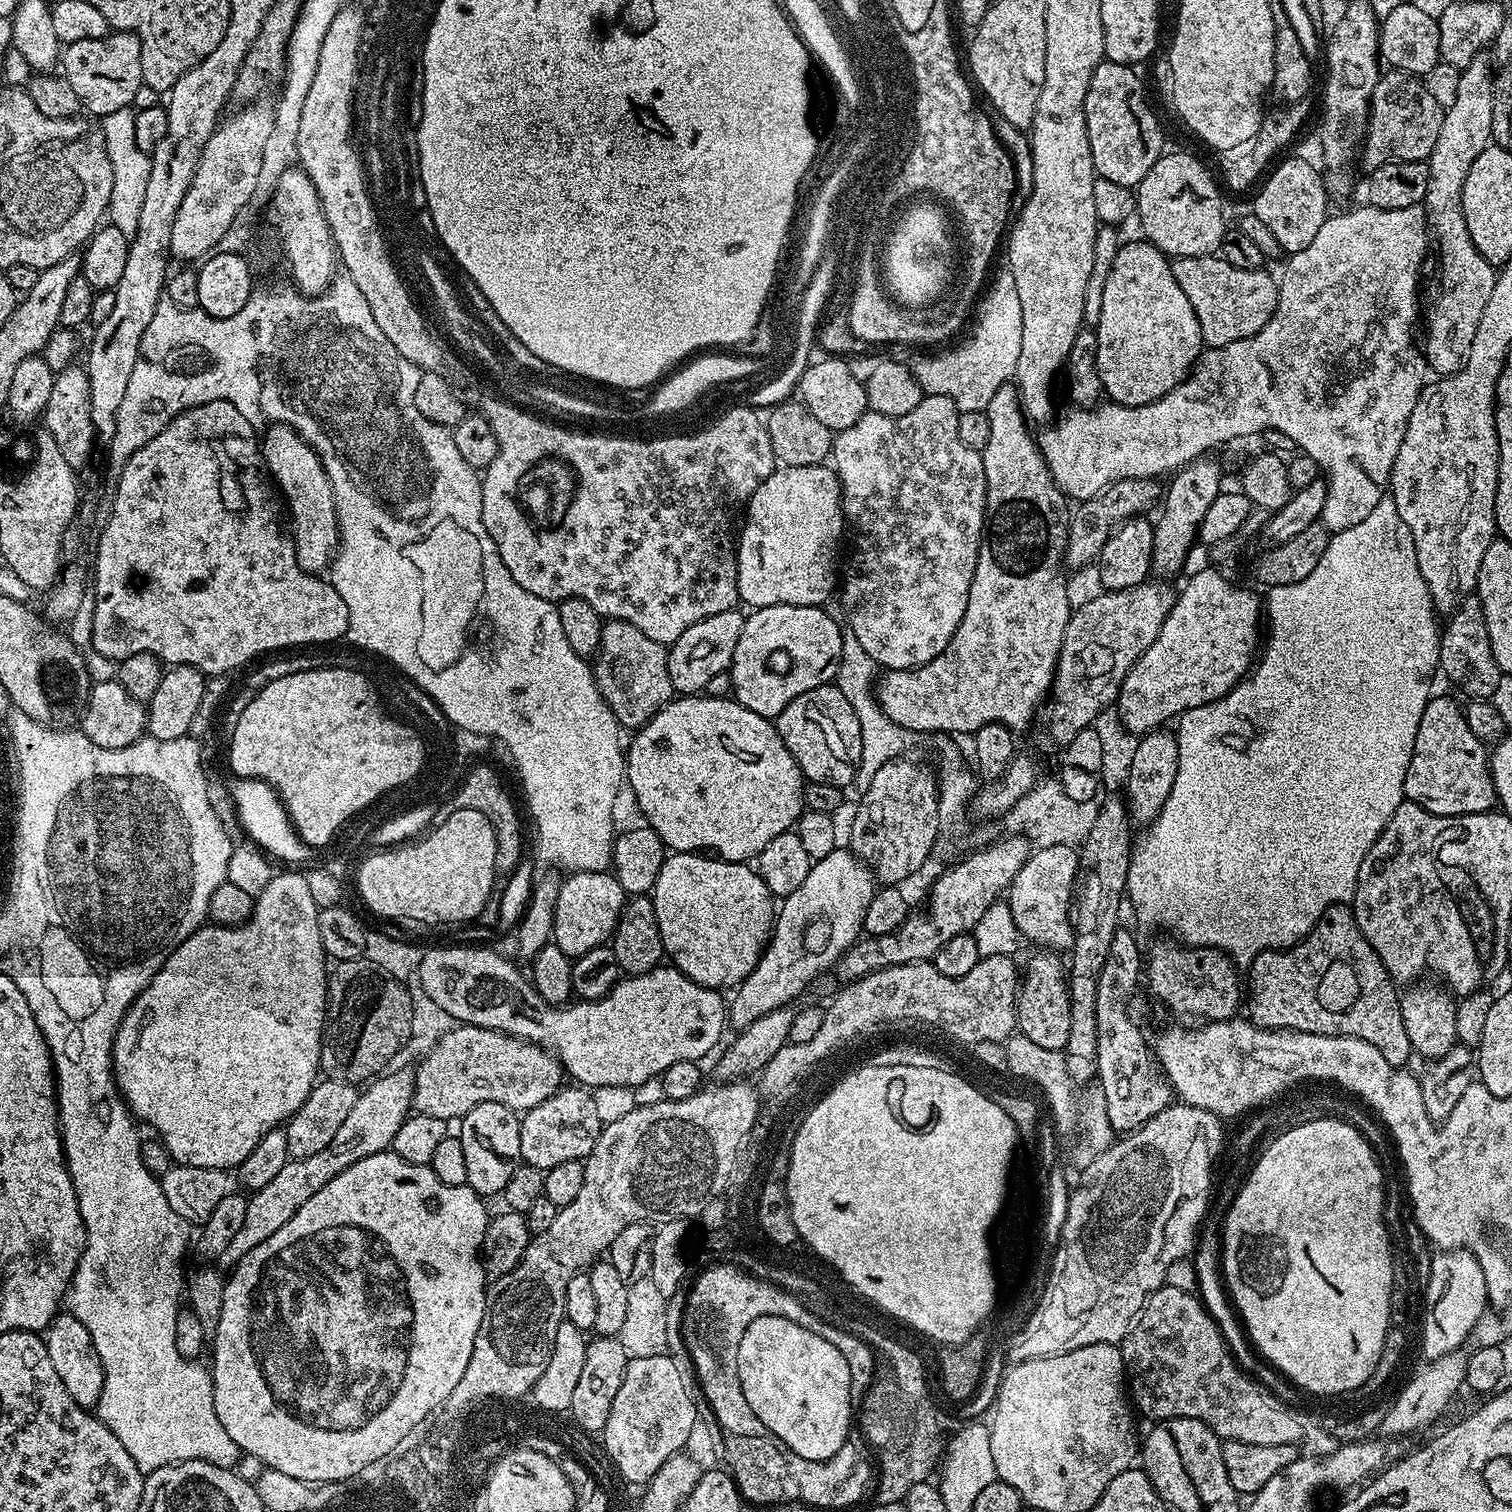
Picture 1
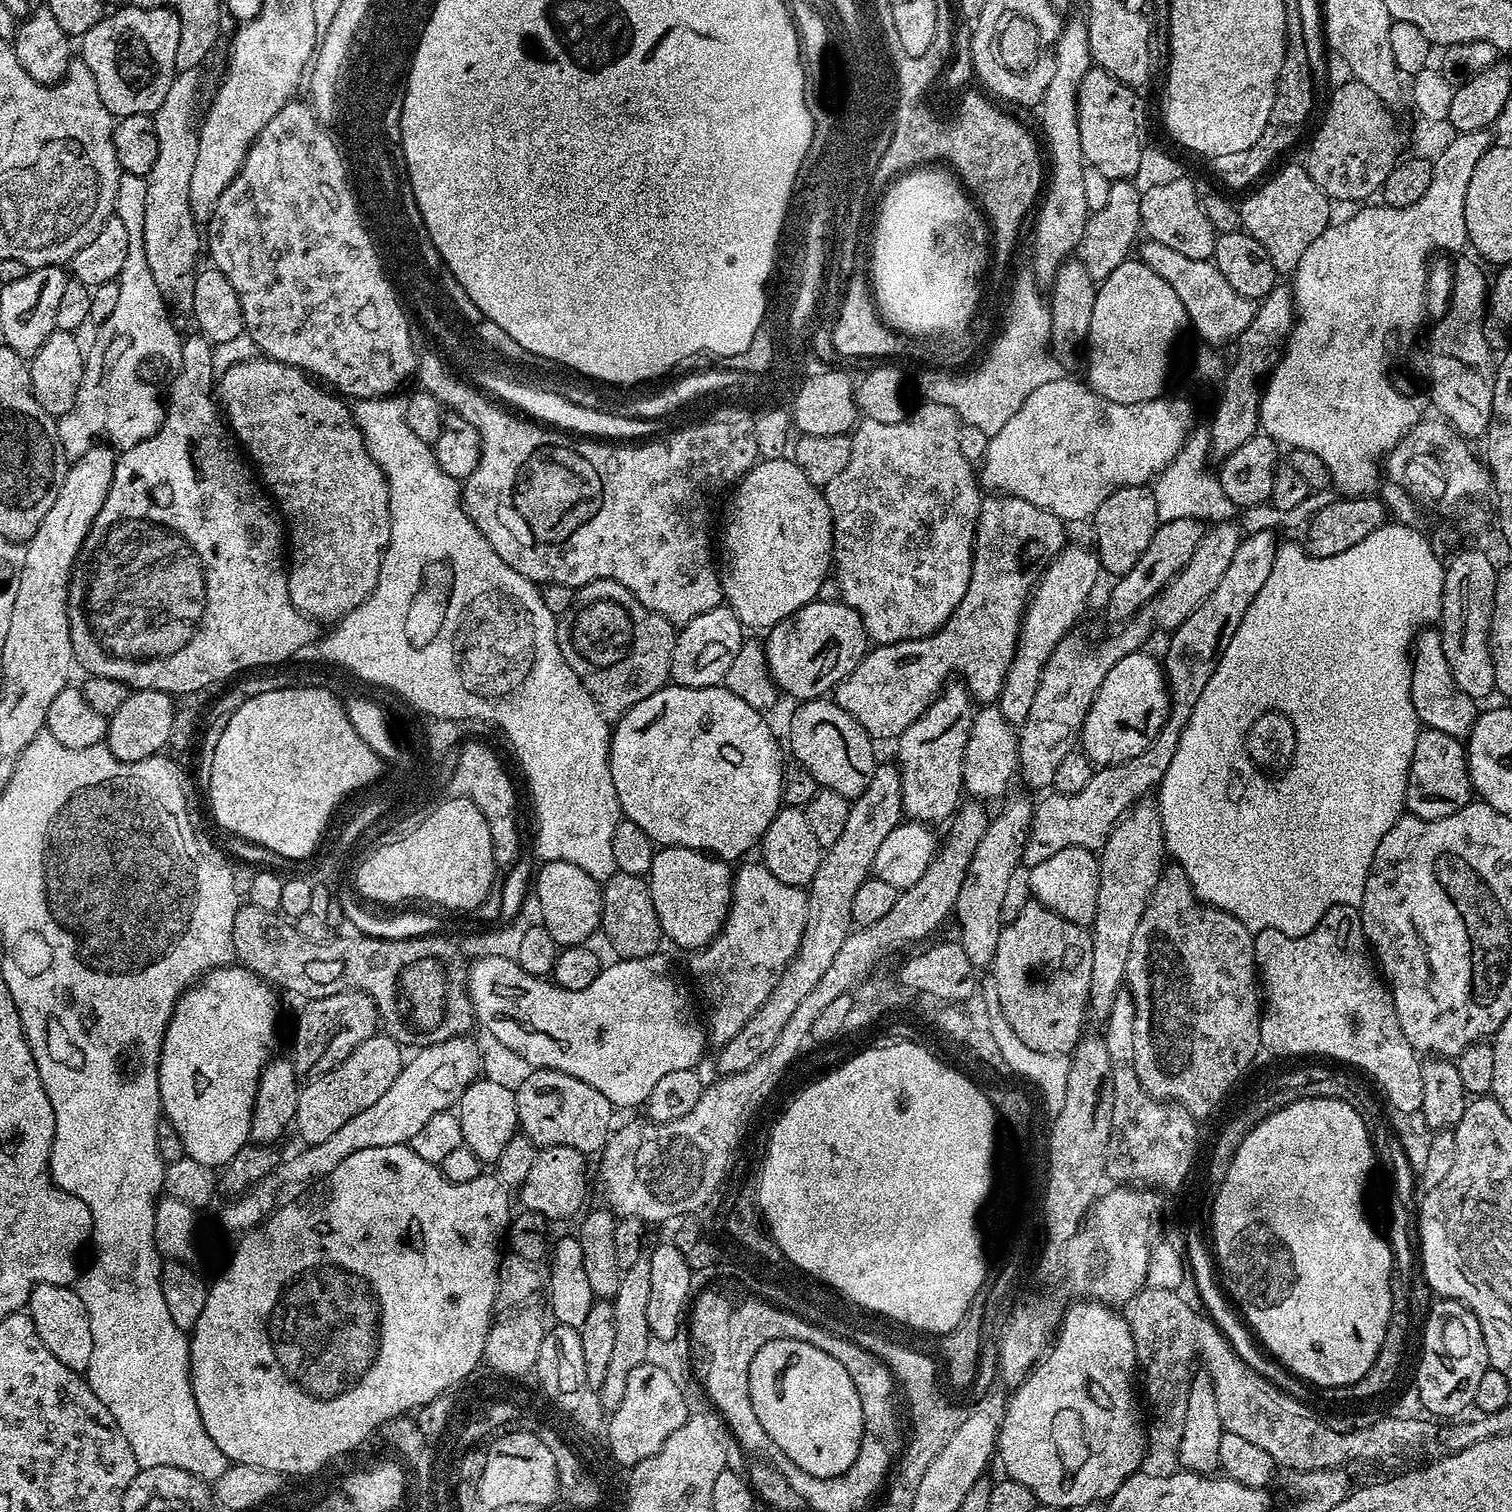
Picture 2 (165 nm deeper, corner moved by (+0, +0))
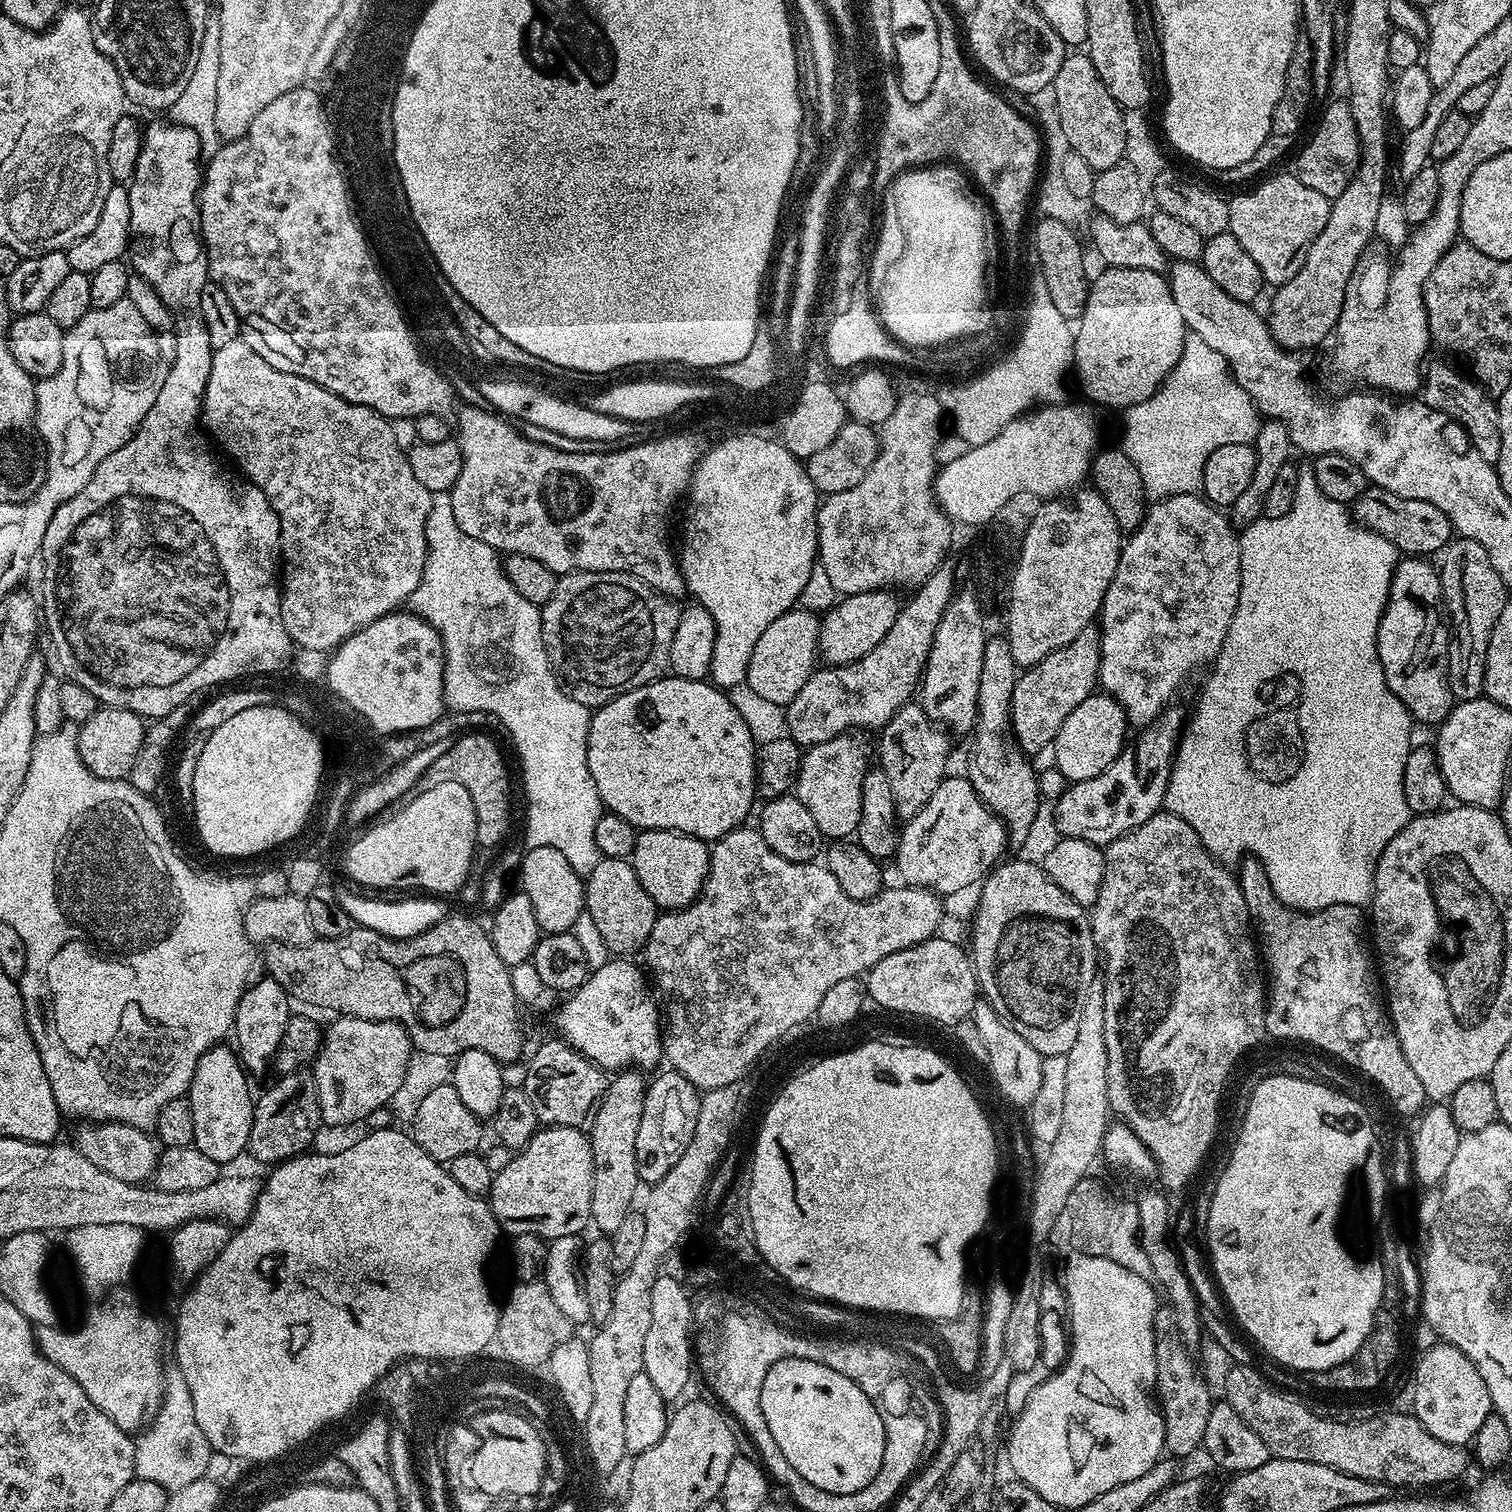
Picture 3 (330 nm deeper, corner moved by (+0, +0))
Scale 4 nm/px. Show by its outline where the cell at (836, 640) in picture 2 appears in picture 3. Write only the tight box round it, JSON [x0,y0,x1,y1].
[818,590,902,666]

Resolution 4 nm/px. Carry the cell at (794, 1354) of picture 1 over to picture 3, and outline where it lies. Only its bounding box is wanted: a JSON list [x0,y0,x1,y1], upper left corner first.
[762,1358,886,1496]

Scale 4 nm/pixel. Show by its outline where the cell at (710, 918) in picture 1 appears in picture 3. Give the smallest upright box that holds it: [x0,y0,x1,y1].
[630,828,709,910]

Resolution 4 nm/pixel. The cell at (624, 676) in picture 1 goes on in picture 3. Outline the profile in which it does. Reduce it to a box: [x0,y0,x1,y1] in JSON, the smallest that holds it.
[540,572,681,710]

